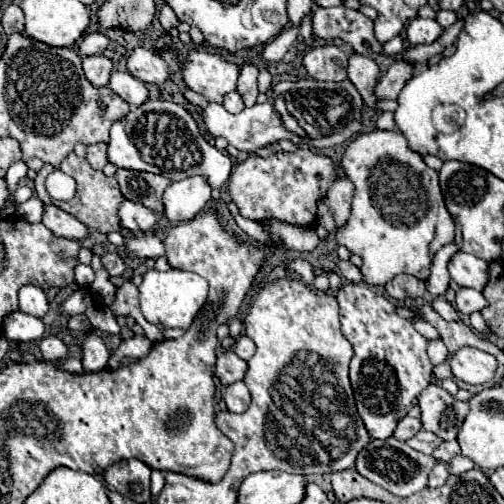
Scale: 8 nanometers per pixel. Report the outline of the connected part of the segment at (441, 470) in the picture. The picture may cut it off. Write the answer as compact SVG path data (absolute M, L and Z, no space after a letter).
M437 463L429 475L429 487L441 487L445 485L449 477L449 471L447 471L447 465L445 463Z

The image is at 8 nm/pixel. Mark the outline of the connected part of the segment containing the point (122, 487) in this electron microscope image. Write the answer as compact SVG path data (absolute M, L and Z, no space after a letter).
M123 459L103 471L105 485L133 499L135 503L147 503L151 499L149 475L151 467L139 459Z

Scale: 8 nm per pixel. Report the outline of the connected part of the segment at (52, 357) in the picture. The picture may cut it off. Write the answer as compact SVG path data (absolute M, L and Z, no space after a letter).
M55 335L45 337L39 343L39 349L41 349L41 355L43 355L45 361L63 361L63 359L67 359L67 345Z

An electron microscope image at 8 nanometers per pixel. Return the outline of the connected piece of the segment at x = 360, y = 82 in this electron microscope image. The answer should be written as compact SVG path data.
M359 53L349 55L347 77L355 85L355 89L361 93L361 97L363 97L363 101L365 101L365 105L369 109L395 112L397 101L379 101L377 103L375 97L373 97L373 87L375 87L377 79L379 79L379 67L371 57L359 55Z

